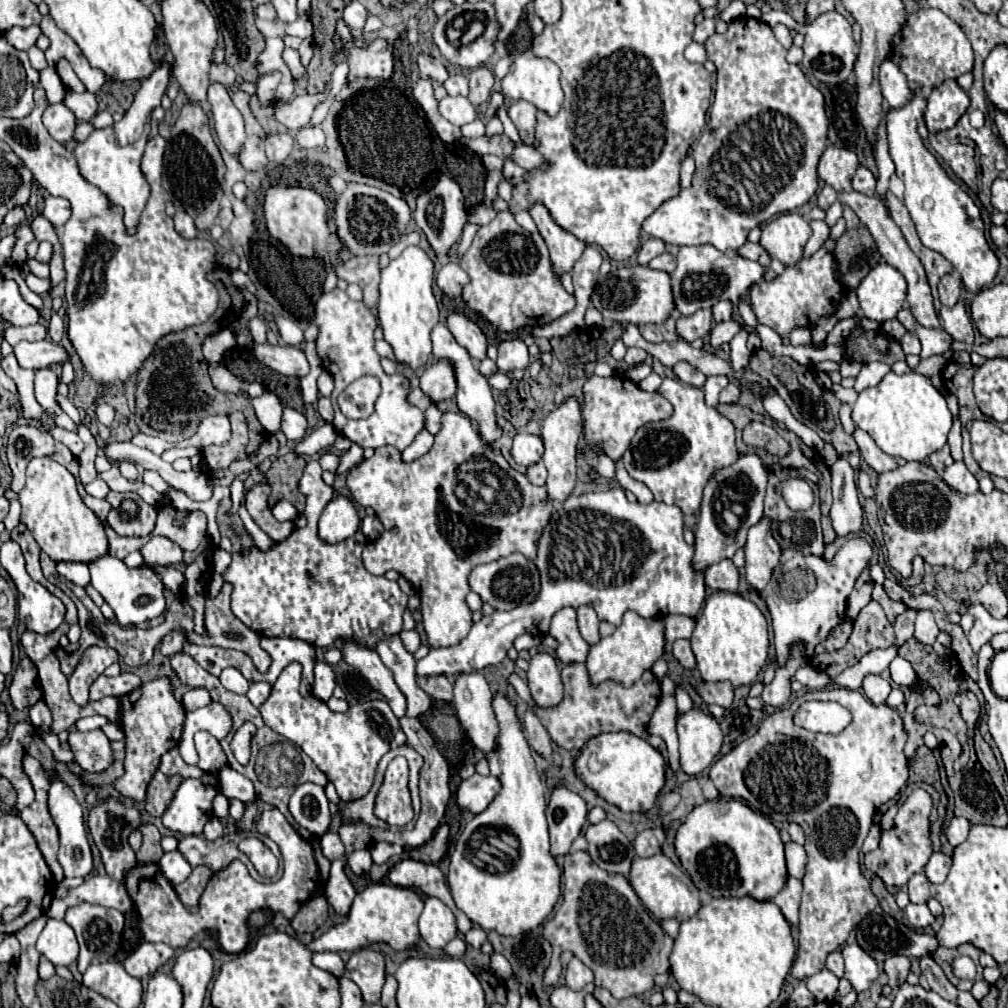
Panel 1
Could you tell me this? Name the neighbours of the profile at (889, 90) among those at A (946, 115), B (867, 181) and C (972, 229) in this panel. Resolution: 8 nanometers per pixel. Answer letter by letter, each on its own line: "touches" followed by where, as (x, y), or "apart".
A: apart
B: apart
C: touches (906, 102)

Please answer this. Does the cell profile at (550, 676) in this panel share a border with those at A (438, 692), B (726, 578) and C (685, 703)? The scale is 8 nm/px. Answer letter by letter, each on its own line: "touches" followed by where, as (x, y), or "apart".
A: apart
B: apart
C: apart

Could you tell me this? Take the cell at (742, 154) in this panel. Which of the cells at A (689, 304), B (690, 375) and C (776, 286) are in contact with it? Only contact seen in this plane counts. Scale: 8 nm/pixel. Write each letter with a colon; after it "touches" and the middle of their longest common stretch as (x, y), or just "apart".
A: touches (709, 244)
B: apart
C: apart

